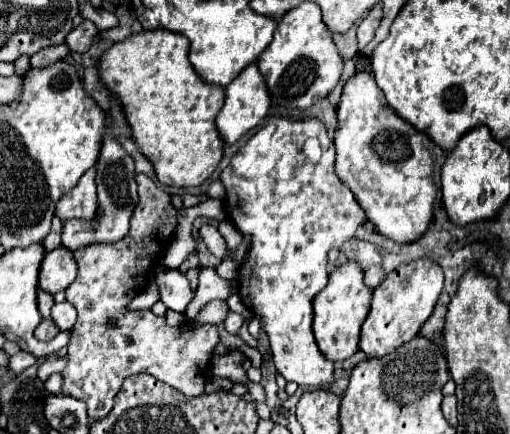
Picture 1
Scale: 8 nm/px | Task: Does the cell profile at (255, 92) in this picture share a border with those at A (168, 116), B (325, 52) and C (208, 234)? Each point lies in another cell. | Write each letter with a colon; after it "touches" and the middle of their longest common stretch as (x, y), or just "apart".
A: touches (217, 116)
B: touches (265, 83)
C: apart

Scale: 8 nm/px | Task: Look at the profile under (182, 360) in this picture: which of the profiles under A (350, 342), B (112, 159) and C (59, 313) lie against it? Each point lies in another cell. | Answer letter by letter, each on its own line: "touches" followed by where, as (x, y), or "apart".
A: apart
B: touches (129, 224)
C: touches (76, 312)

